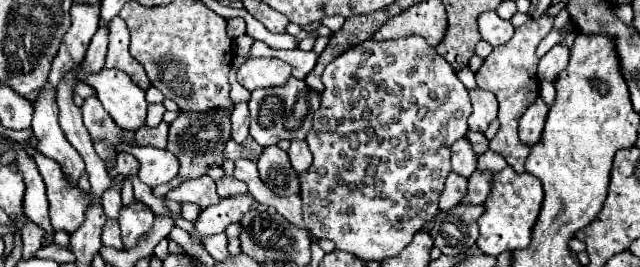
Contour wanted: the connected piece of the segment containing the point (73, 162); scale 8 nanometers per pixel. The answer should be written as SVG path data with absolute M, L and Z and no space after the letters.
M50 83L42 89L38 101L34 103L32 131L36 137L36 151L58 161L62 165L68 181L76 183L78 177L84 173L84 159L70 145L70 141L66 139L66 135L58 123L58 105L56 105L56 97L52 93Z

